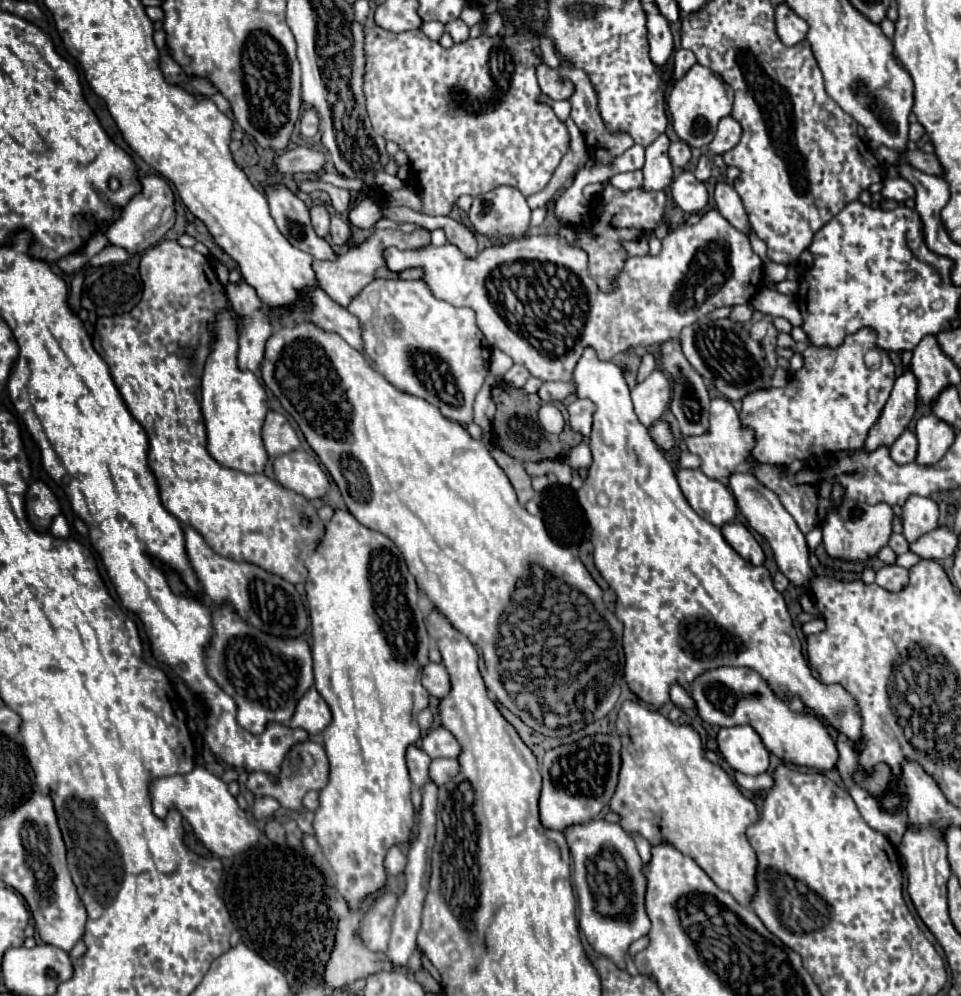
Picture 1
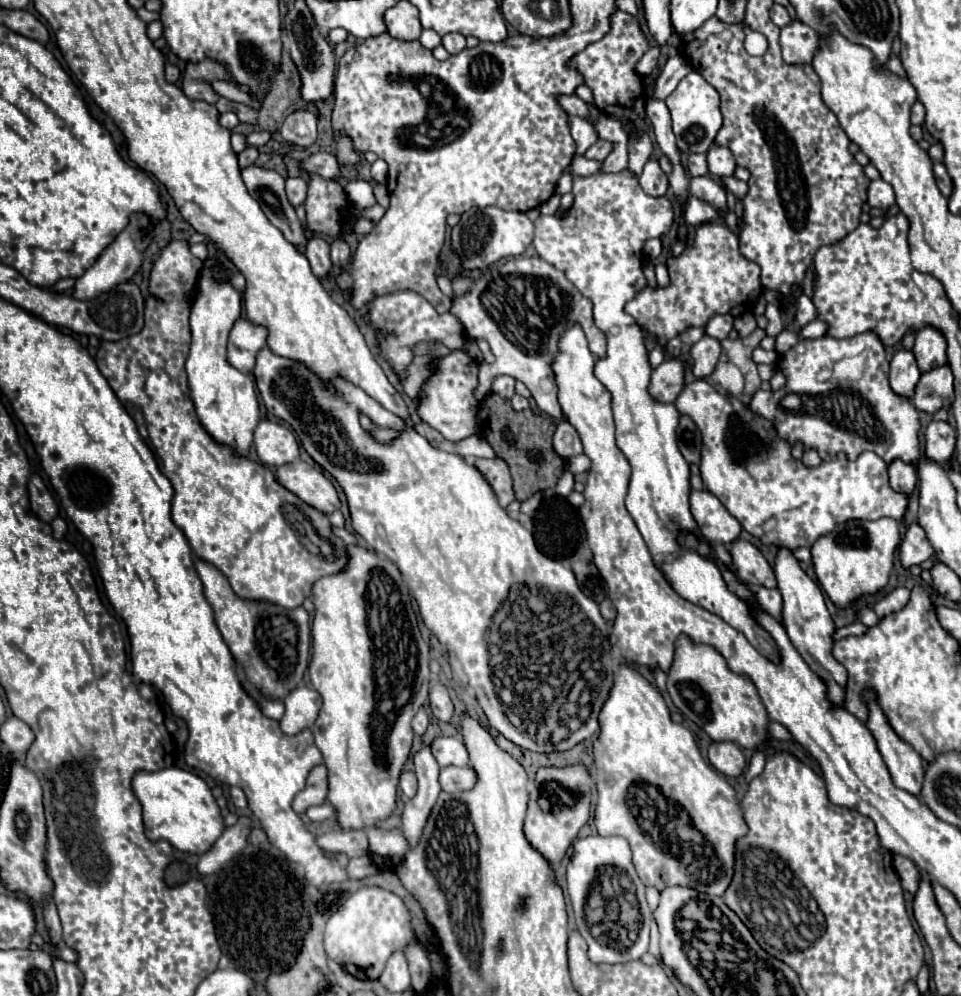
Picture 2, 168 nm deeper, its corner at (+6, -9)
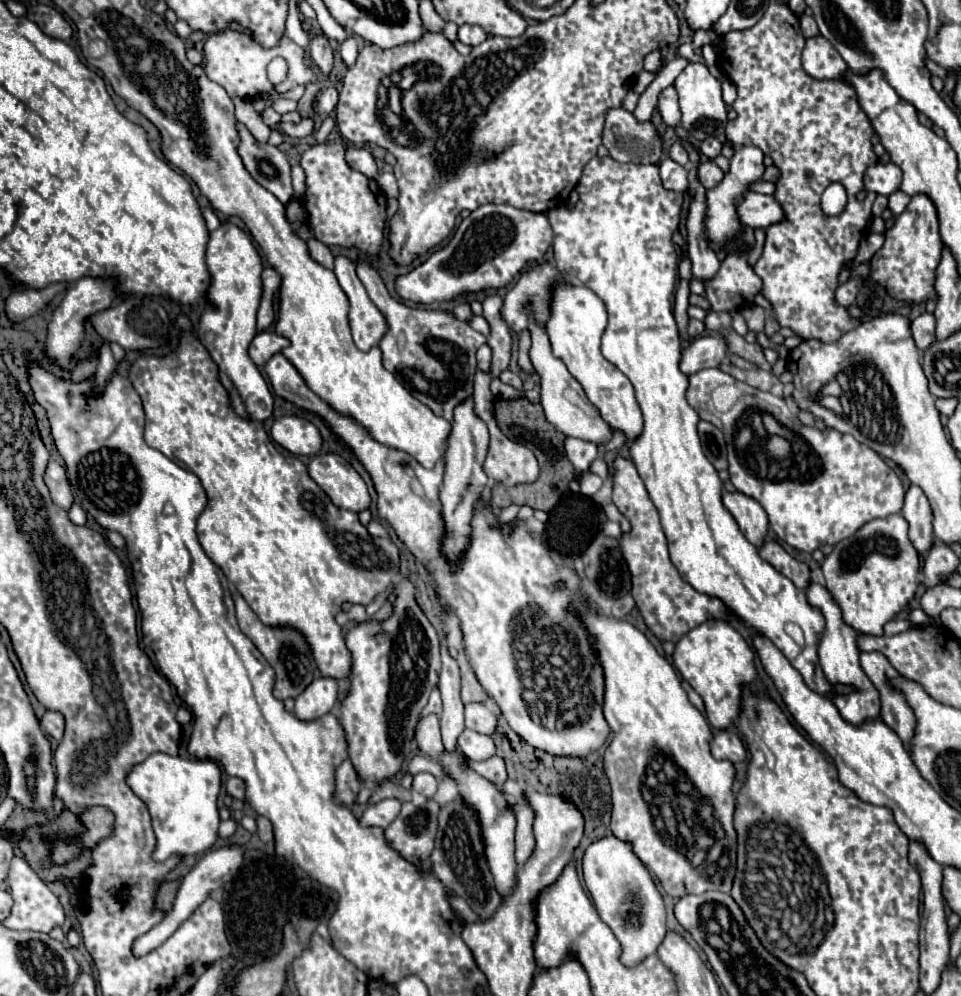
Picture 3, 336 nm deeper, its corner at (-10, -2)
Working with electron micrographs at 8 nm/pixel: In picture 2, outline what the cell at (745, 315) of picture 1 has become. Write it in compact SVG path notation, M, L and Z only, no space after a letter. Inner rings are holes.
M716 315L716 317L712 317L712 319L706 323L704 329L706 329L706 335L722 341L722 339L728 337L732 325L734 325L732 315Z

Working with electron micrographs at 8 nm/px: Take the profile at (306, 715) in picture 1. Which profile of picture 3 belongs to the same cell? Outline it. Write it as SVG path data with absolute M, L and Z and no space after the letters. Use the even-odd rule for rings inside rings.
M316 678L298 698L294 714L302 722L312 722L328 714L338 700L338 684L334 678Z

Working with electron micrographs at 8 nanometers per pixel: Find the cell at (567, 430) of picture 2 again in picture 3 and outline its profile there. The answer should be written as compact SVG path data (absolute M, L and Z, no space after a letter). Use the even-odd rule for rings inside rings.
M566 438L566 456L574 464L576 472L582 474L584 470L588 470L590 462L598 456L598 448L594 442L588 442L588 440Z

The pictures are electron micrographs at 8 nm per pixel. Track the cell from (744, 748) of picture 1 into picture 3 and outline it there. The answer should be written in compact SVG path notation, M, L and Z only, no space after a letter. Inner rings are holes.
M722 730L712 740L712 756L716 760L730 760L730 762L744 762L746 748L742 738L732 730Z

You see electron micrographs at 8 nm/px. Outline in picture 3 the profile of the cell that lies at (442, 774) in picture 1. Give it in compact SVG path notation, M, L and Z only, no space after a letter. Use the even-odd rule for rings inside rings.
M492 756L488 760L482 760L482 762L472 762L472 760L464 760L464 766L466 768L472 768L476 774L480 774L482 778L490 780L492 784L504 784L506 780L506 768L504 768L504 760L498 758L498 756Z

